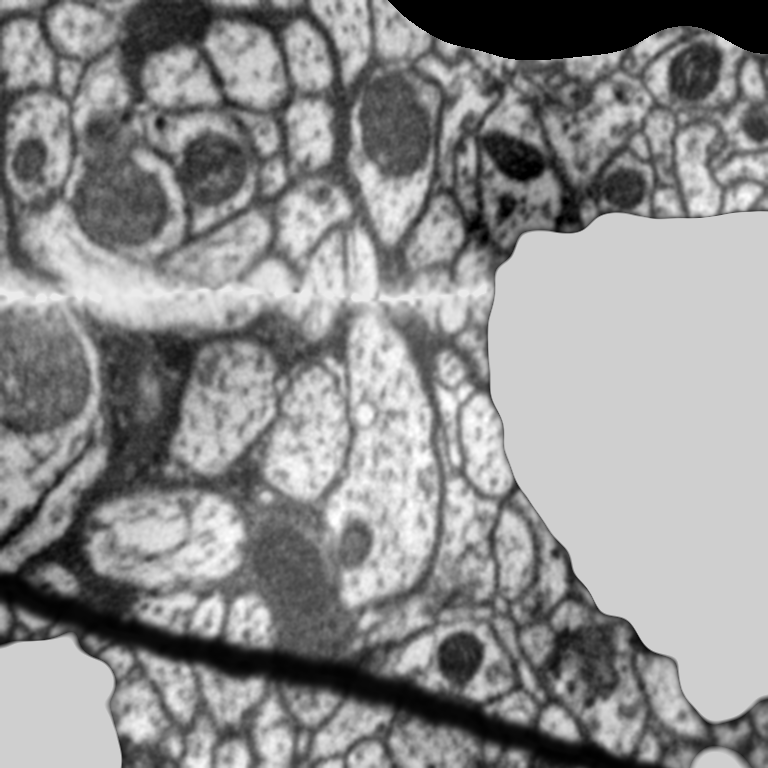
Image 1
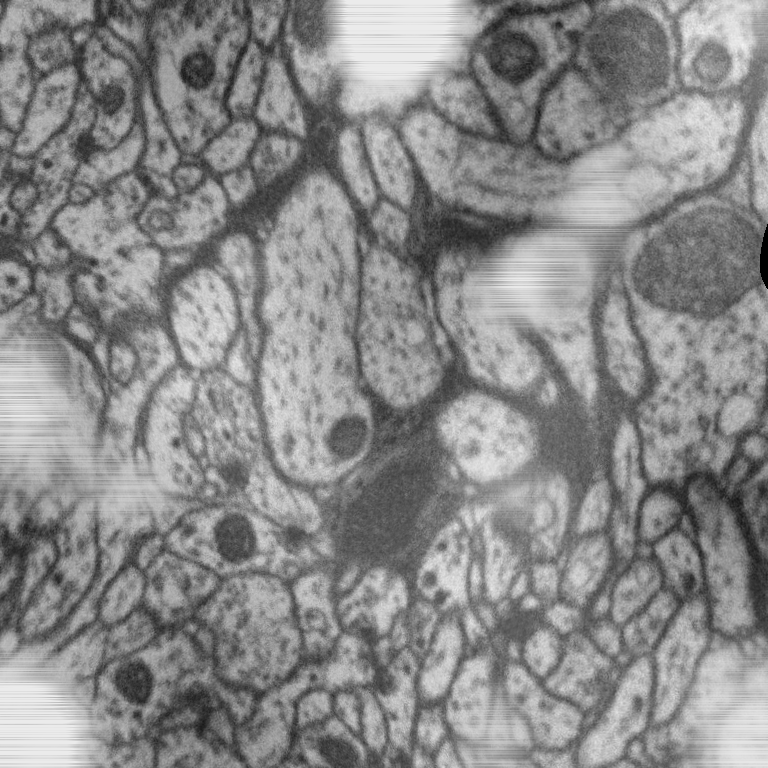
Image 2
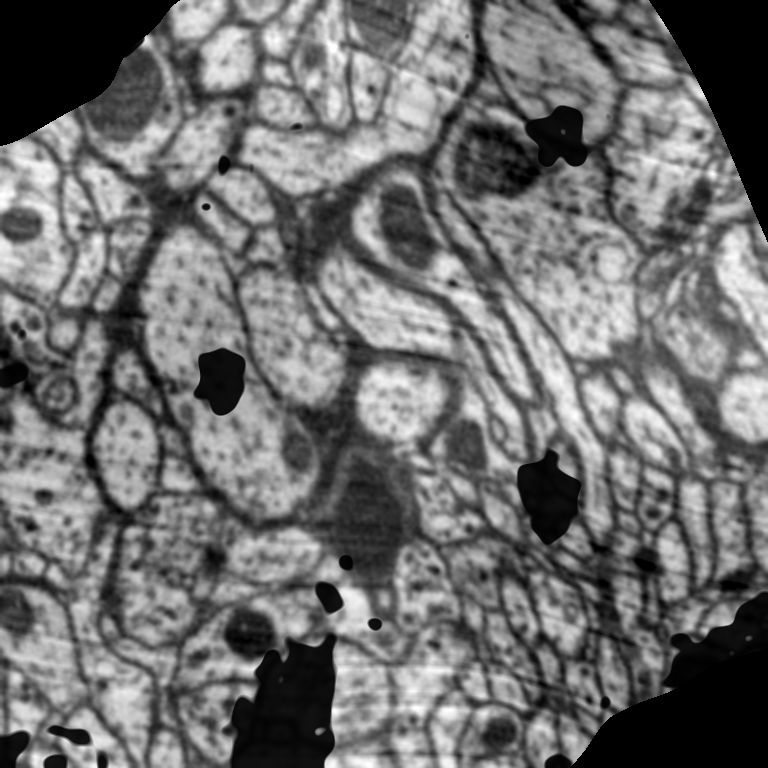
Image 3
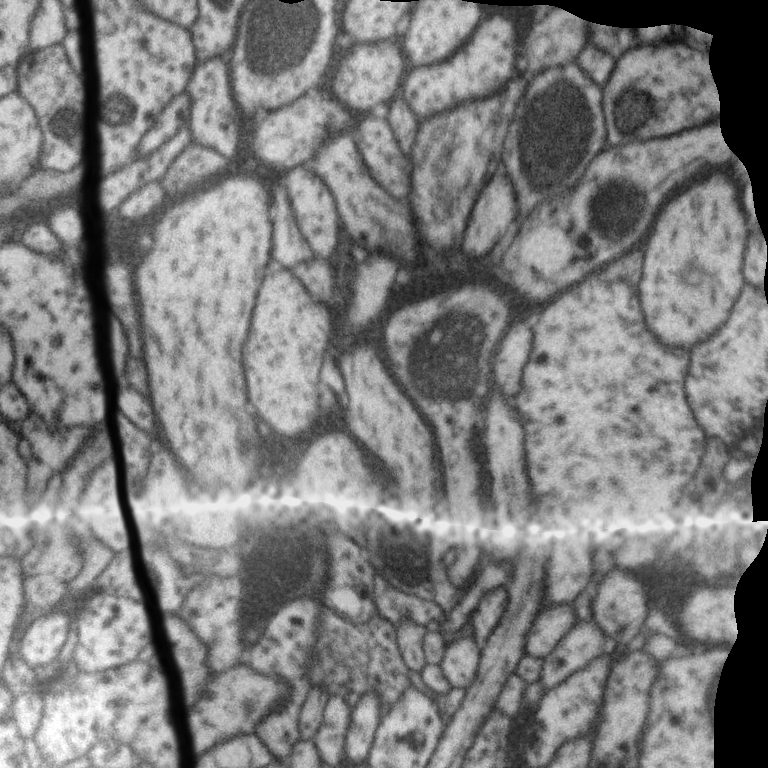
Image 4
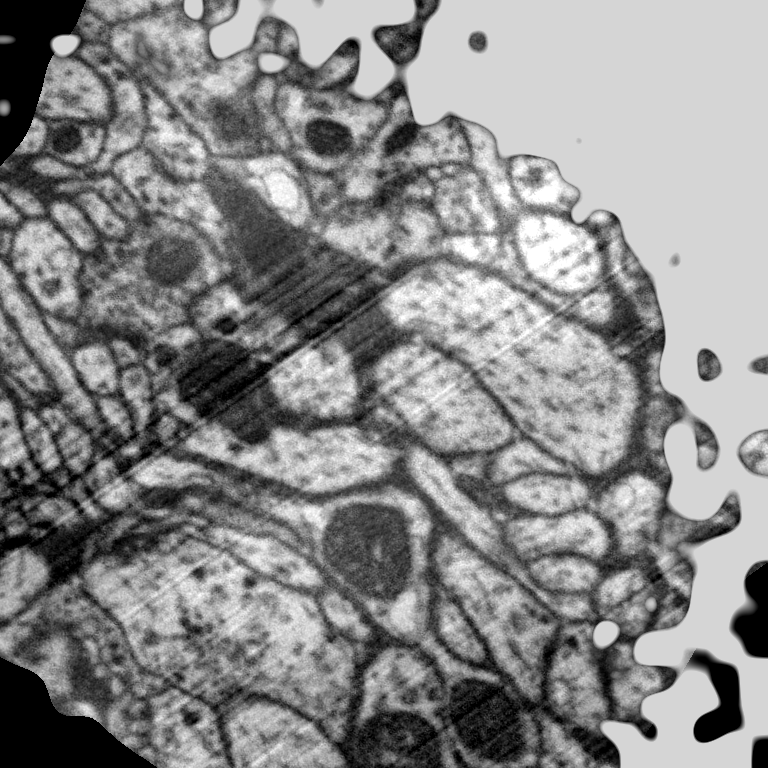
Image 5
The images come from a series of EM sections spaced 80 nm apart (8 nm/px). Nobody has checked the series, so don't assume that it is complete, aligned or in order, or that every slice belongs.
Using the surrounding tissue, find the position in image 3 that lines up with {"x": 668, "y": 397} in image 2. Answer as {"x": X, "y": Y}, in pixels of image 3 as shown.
{"x": 545, "y": 275}

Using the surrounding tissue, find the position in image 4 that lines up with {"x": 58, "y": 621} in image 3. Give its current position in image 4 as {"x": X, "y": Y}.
{"x": 16, "y": 471}

